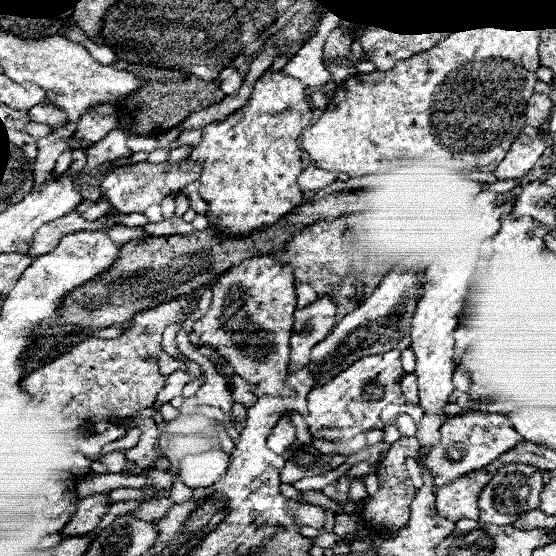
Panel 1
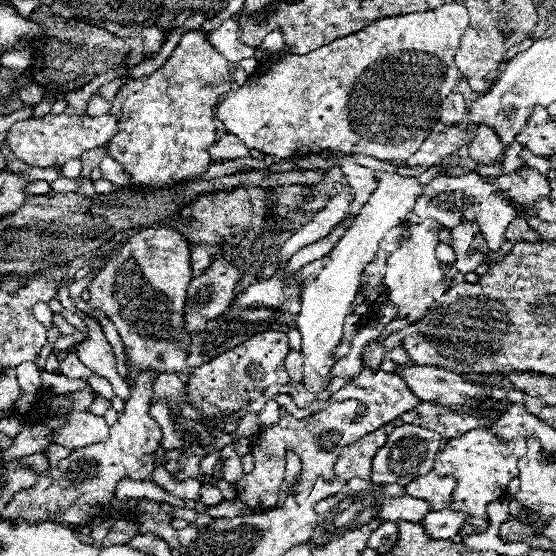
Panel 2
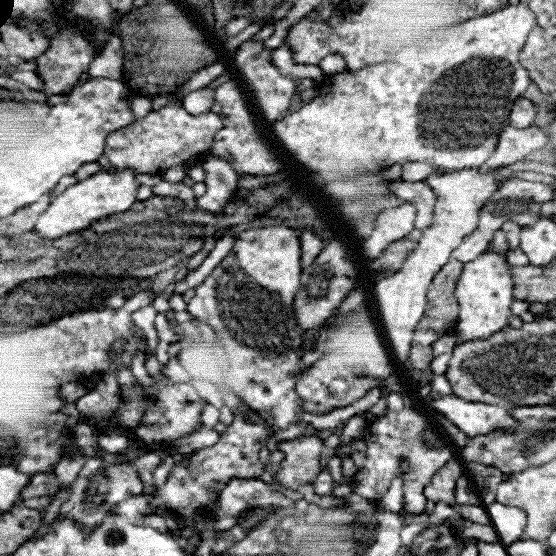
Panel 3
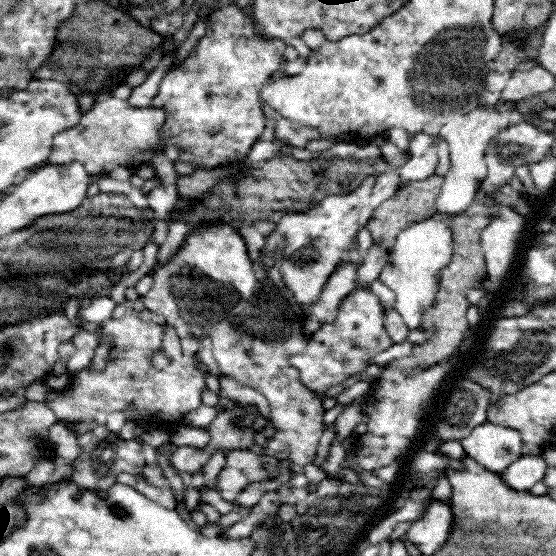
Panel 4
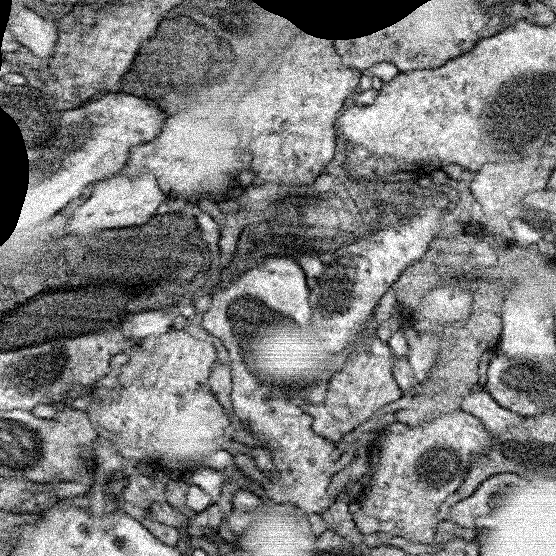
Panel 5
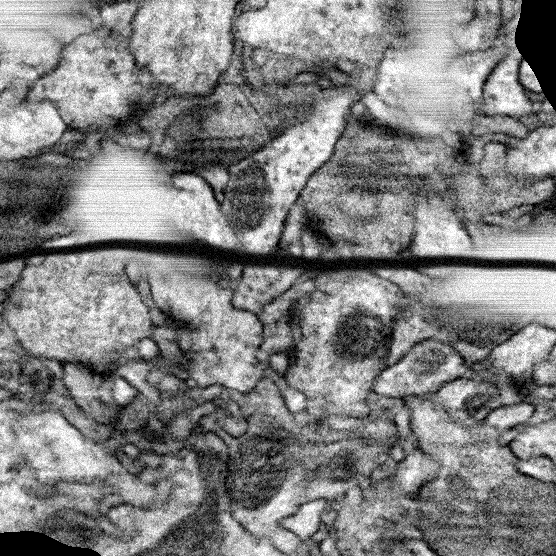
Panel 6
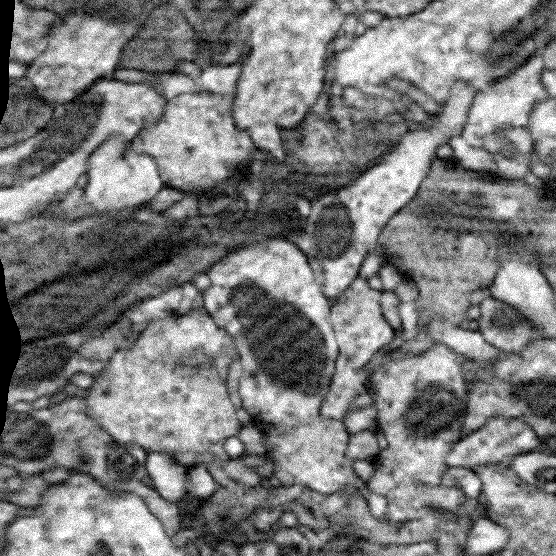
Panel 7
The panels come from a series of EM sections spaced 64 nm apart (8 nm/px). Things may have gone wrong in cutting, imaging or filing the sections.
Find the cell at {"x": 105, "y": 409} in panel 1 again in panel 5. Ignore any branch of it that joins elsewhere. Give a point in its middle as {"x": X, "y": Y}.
{"x": 17, "y": 381}

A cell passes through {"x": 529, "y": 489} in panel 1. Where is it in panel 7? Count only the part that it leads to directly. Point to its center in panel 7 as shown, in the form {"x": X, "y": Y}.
{"x": 504, "y": 437}

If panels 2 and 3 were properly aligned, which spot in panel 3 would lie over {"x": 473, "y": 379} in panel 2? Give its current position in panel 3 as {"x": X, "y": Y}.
{"x": 528, "y": 416}

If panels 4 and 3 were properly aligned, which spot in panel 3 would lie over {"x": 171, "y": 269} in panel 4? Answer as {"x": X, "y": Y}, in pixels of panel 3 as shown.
{"x": 218, "y": 274}

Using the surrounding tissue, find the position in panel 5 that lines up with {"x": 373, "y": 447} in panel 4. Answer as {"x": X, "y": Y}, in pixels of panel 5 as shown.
{"x": 376, "y": 500}

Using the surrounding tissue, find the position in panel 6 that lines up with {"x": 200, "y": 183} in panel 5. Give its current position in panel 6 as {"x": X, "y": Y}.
{"x": 100, "y": 109}

